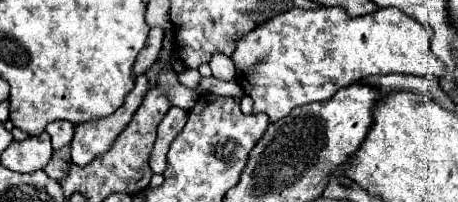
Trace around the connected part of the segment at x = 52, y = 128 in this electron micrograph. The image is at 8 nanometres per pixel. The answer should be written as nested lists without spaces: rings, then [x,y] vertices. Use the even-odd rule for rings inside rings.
[[[52,122],[46,126],[46,132],[52,138],[52,148],[60,150],[62,146],[68,146],[74,136],[74,126],[70,122]]]

